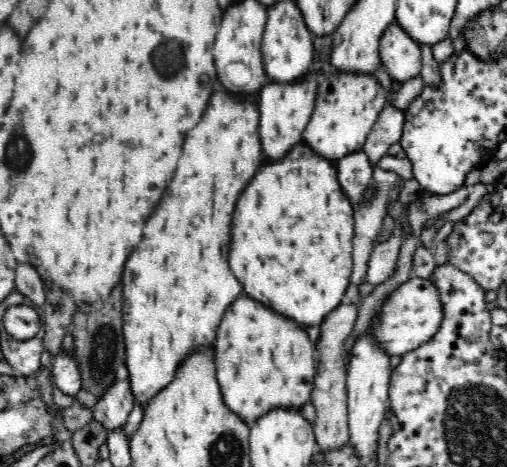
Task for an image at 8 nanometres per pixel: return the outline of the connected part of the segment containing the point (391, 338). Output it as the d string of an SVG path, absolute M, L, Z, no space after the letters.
M414 276L408 282L400 285L383 303L381 312L374 317L368 334L371 341L383 349L385 355L399 355L411 352L420 347L437 332L442 321L442 304L438 300L437 289L429 279Z

